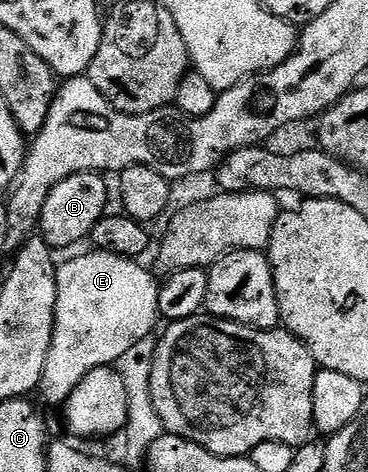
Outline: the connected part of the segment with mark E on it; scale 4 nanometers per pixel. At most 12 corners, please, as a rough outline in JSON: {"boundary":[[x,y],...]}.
{"boundary":[[140,260],[57,265],[39,393],[64,406],[159,322]]}

